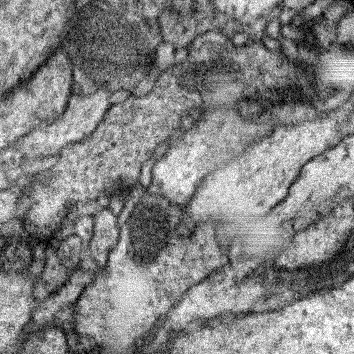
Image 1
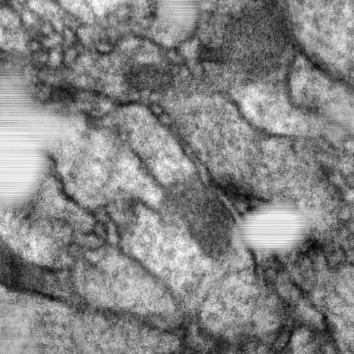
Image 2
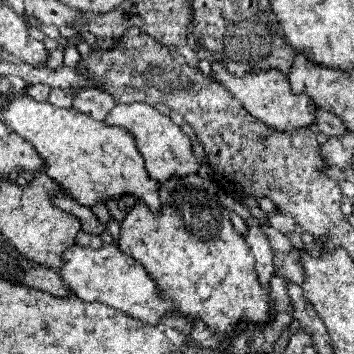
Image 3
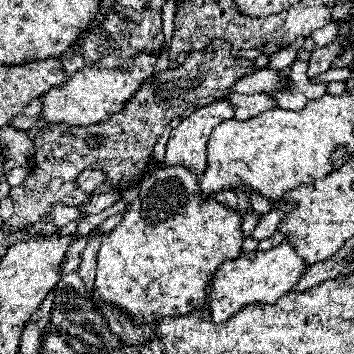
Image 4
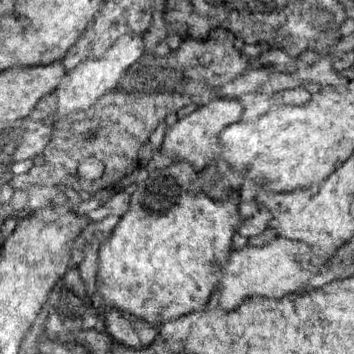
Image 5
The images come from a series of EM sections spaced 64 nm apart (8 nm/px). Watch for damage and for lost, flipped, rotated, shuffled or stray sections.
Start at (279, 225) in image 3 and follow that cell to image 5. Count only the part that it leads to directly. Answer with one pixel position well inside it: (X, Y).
(40, 197)

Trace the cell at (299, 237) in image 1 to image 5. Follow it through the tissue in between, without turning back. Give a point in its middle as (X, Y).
(319, 216)

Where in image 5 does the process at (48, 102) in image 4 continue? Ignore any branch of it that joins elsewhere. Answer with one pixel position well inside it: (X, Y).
(91, 79)

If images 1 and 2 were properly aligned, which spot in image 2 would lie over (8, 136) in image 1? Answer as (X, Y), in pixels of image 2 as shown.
(349, 124)

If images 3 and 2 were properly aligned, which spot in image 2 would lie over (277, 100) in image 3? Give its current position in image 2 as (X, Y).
(275, 102)

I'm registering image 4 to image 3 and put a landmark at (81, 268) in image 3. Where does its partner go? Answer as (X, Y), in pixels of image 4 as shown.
(274, 270)

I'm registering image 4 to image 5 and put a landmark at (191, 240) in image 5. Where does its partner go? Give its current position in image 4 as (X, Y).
(198, 246)

